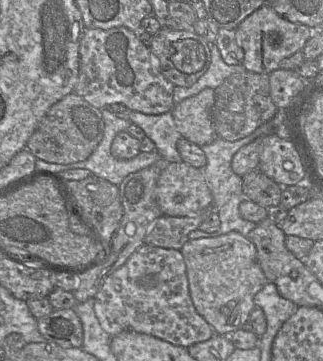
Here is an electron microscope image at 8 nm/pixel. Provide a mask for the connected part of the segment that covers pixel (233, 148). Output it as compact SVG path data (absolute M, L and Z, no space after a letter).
M269 121L258 127L250 135L241 138L237 141L227 141L220 137L217 137L212 143L200 146L207 158L207 164L203 168L204 177L208 184L208 187L213 197L213 207L215 212L218 213L220 218L219 230L207 233L199 228L189 233L189 239L217 237L223 234L227 234L231 231L237 231L245 237L248 237L250 232L256 227L256 223L245 220L239 212L240 203L245 199L245 195L242 188L242 177L234 173L231 167L232 158L235 153L243 146L254 141L256 138L262 138L272 133L272 126L269 125Z

